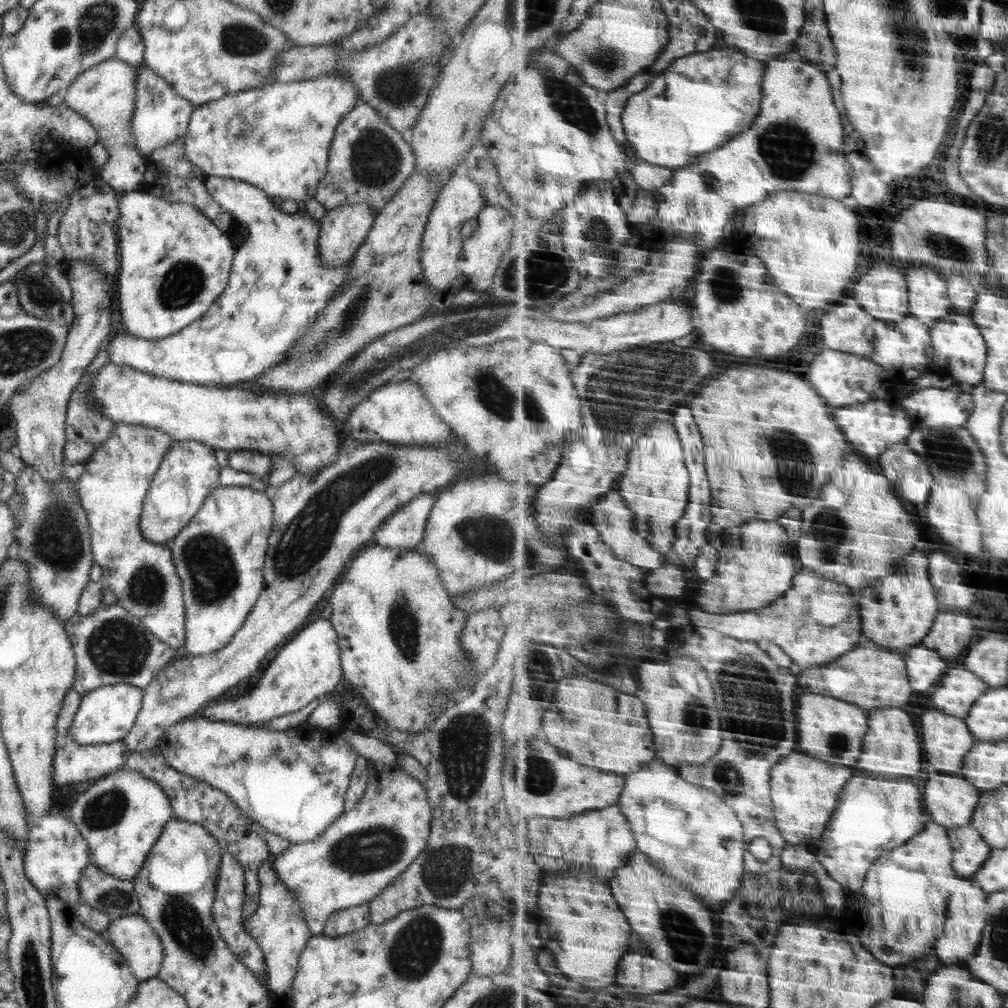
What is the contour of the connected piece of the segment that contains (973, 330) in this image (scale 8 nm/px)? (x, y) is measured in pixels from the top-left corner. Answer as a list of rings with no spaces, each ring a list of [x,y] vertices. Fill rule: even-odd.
[[[950,316],[948,320],[931,327],[933,343],[937,349],[936,361],[942,373],[950,375],[955,382],[970,383],[975,386],[985,382],[985,372],[989,360],[989,345],[977,321],[972,316]]]

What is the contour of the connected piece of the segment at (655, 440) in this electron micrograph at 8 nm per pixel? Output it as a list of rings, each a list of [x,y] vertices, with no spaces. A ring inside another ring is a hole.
[[[658,420],[650,424],[646,436],[637,442],[630,454],[628,470],[622,476],[622,486],[618,490],[636,514],[638,532],[665,556],[675,549],[679,523],[689,511],[692,484],[685,446],[675,423]]]

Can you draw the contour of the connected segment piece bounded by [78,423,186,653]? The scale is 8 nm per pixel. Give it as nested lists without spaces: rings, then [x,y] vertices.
[[[118,423],[108,440],[83,462],[78,497],[88,516],[94,563],[102,569],[101,580],[117,598],[115,604],[136,617],[158,640],[181,653],[186,632],[183,584],[171,551],[148,542],[140,530],[143,501],[173,441],[155,428]]]

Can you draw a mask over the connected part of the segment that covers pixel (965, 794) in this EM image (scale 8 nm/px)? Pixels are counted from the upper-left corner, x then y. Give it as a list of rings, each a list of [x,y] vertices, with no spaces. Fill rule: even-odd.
[[[940,774],[928,782],[926,808],[932,820],[950,829],[972,824],[984,793],[964,776]]]

